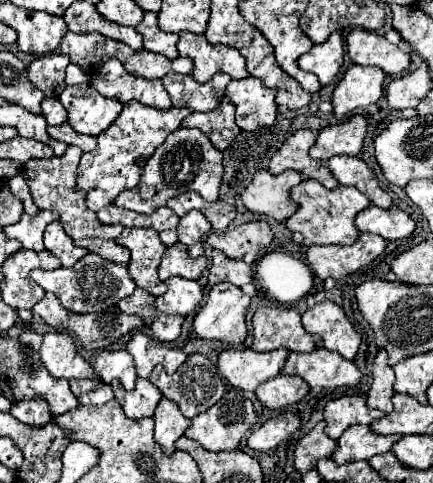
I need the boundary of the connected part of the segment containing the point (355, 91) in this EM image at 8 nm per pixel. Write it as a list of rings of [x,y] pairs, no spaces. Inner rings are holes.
[[[352,65],[334,89],[334,115],[342,119],[358,107],[368,107],[376,103],[382,97],[384,79],[386,75],[384,71],[380,71],[380,67]]]

